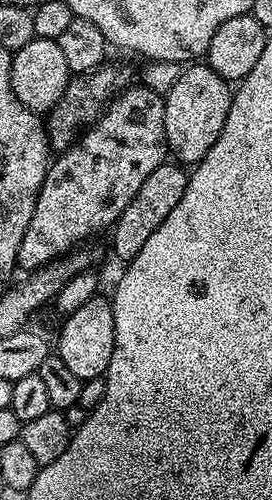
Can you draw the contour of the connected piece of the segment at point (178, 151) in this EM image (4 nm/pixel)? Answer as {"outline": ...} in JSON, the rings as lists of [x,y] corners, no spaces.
{"outline":[[[206,63],[188,64],[180,72],[177,83],[173,83],[163,99],[165,139],[170,156],[176,162],[191,167],[209,155],[209,147],[217,143],[217,135],[221,135],[221,127],[225,127],[232,96],[232,86]]]}

